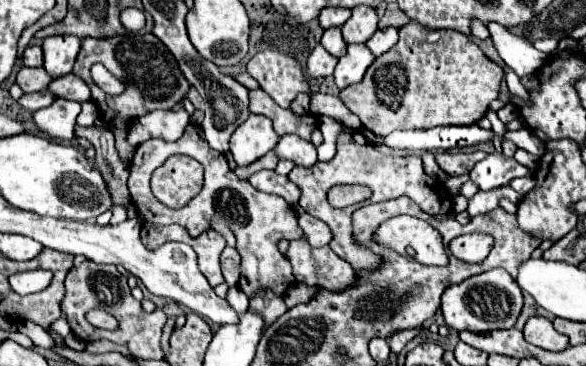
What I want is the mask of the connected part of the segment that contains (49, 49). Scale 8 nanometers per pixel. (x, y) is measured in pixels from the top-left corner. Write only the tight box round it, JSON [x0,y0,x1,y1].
[42,36,80,78]

